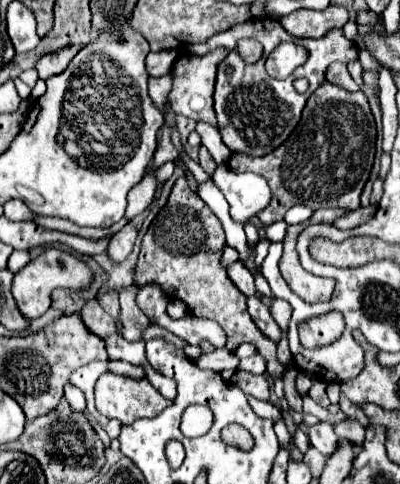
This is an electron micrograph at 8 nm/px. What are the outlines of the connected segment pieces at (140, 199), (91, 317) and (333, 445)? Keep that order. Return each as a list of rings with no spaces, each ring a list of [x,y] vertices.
[[[147,173],[143,177],[141,183],[137,183],[131,191],[129,191],[129,205],[127,205],[127,217],[133,219],[135,215],[139,215],[141,211],[145,211],[151,201],[153,201],[153,195],[155,195],[155,189],[157,189],[157,181],[153,177],[155,173]]]
[[[91,299],[91,301],[87,303],[87,307],[81,309],[81,313],[83,313],[83,321],[87,323],[87,327],[89,327],[95,335],[101,337],[101,339],[117,333],[115,319],[101,309],[101,305],[97,303],[97,299]]]
[[[319,423],[315,427],[309,427],[309,439],[313,447],[325,457],[331,457],[339,449],[339,437],[335,435],[333,425],[329,423]]]

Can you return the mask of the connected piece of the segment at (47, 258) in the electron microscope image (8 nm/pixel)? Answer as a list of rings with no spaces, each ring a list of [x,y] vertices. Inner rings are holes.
[[[47,247],[39,257],[31,259],[21,271],[15,273],[13,285],[11,285],[11,293],[15,297],[15,303],[17,303],[17,309],[21,311],[21,315],[25,319],[37,319],[49,309],[51,291],[55,287],[75,289],[75,291],[81,289],[83,291],[83,289],[89,289],[91,283],[93,283],[93,271],[87,267],[85,261],[81,261],[81,259],[73,257],[71,253],[61,251],[57,247]]]

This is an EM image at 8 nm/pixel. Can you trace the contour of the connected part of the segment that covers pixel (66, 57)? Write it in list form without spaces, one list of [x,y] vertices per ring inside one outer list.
[[[67,45],[55,53],[43,55],[37,63],[37,71],[41,79],[47,79],[49,75],[59,75],[67,69],[67,63],[77,55],[77,51],[81,49],[81,45]]]

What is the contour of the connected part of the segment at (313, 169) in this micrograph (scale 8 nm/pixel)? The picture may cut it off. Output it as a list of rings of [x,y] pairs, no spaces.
[[[323,81],[309,97],[301,121],[279,149],[263,157],[234,153],[228,161],[233,172],[255,171],[269,181],[273,191],[271,207],[259,215],[265,227],[281,221],[285,213],[301,201],[315,201],[323,207],[341,207],[353,211],[359,207],[359,195],[369,179],[375,159],[375,121],[363,91],[347,91]]]

